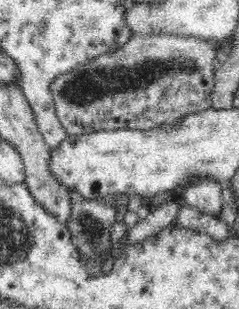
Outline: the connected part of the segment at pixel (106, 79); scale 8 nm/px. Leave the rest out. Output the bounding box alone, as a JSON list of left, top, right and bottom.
[49,34,218,135]

